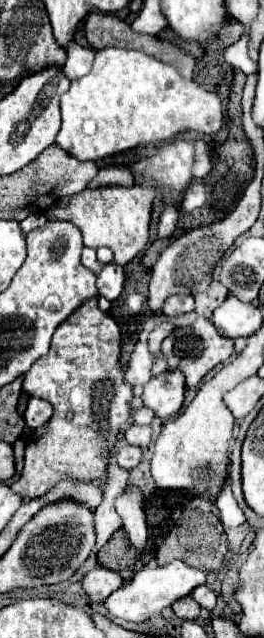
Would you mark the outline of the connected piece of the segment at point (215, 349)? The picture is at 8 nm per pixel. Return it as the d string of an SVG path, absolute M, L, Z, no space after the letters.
M198 319L192 327L176 327L164 341L160 347L162 357L166 359L168 371L180 371L184 375L184 383L188 389L198 387L198 383L202 381L202 377L212 371L218 365L228 363L230 355L234 353L234 345L230 339L218 335L216 327L212 325L212 321L208 319Z

